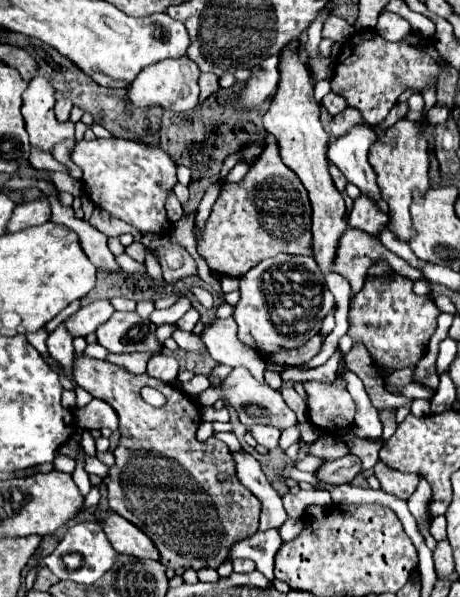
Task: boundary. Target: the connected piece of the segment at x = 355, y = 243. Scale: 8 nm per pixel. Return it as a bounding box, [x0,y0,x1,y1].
[333,228,425,298]

